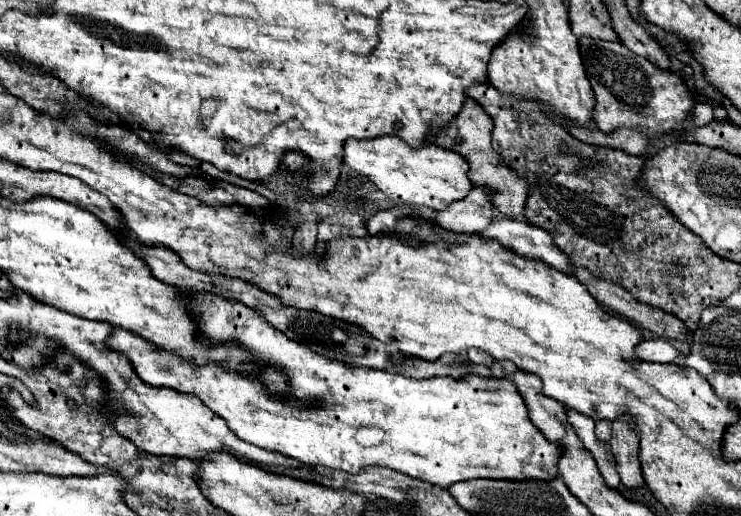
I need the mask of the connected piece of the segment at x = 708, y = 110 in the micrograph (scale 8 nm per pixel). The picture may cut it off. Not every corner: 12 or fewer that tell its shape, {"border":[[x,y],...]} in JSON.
{"border":[[697,102],[693,108],[693,124],[701,126],[713,120],[709,102]]}

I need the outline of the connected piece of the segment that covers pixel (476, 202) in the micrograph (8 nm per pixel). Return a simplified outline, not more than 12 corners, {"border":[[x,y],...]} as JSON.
{"border":[[489,188],[437,212],[441,228],[473,234],[493,222]]}

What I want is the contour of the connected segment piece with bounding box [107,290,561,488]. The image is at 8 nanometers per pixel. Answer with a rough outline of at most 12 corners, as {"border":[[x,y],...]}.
{"border":[[189,290],[201,346],[113,326],[149,386],[195,394],[245,442],[307,466],[447,488],[557,476],[511,380],[411,378],[287,338]]}

